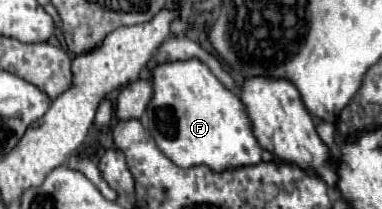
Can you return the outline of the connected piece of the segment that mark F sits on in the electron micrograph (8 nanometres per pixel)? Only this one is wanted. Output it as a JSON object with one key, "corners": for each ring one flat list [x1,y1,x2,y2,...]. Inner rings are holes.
{"corners":[[188,59,188,61,164,63,164,65,158,65,152,71,152,75,154,75,154,79,152,79,154,97,144,115,144,125,156,139,156,145,160,147,160,151,164,151,164,155,168,155,178,167,206,165,210,171,222,173,228,169,260,163,262,149,254,137,252,123,250,123,244,103,240,101,240,97,236,93,226,89,202,61]]}

